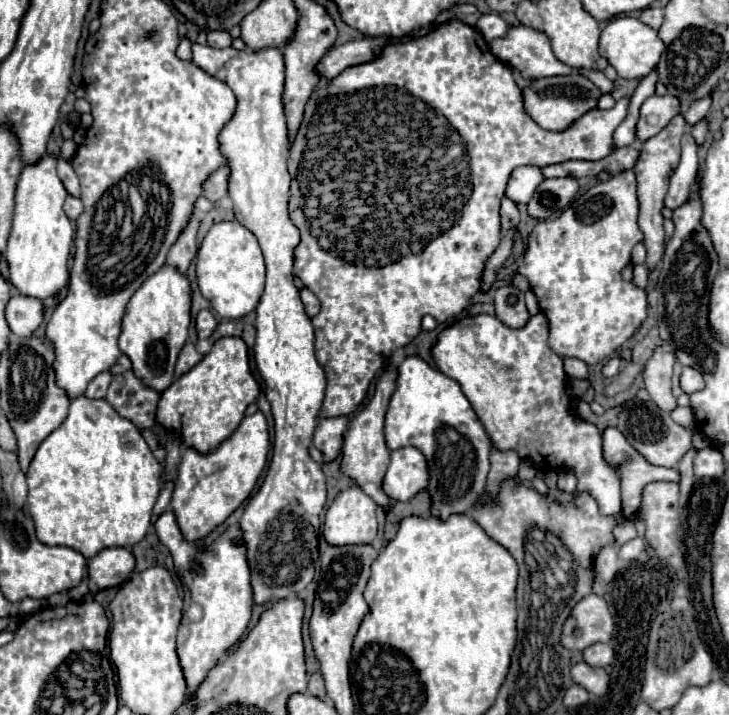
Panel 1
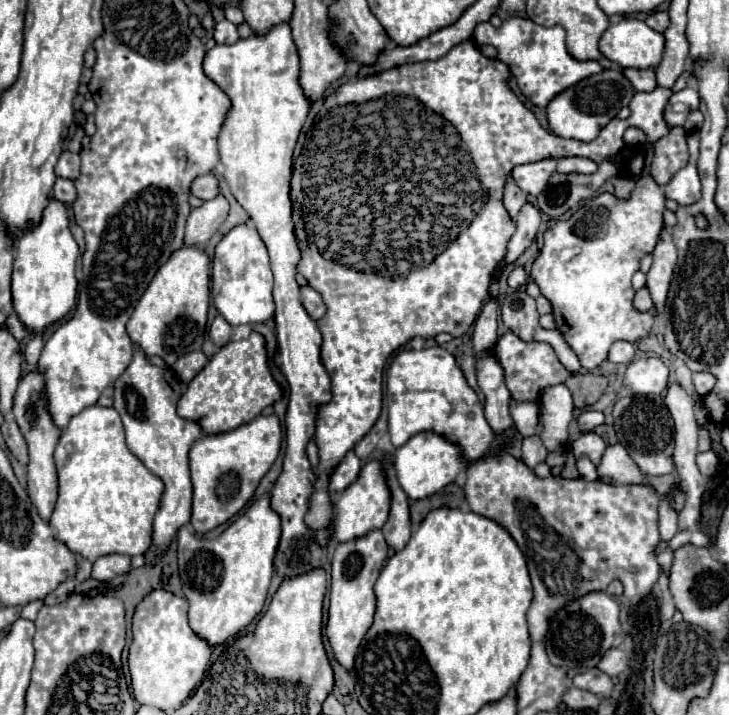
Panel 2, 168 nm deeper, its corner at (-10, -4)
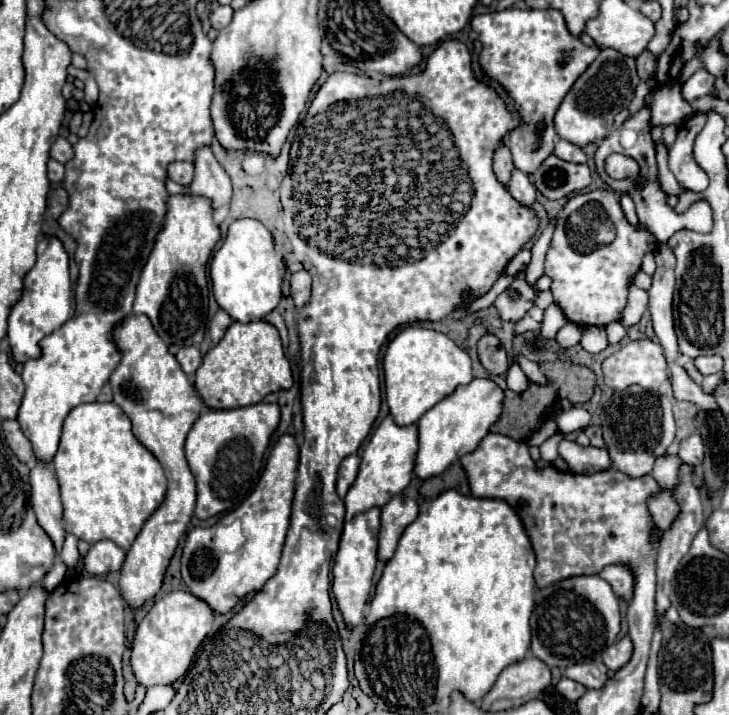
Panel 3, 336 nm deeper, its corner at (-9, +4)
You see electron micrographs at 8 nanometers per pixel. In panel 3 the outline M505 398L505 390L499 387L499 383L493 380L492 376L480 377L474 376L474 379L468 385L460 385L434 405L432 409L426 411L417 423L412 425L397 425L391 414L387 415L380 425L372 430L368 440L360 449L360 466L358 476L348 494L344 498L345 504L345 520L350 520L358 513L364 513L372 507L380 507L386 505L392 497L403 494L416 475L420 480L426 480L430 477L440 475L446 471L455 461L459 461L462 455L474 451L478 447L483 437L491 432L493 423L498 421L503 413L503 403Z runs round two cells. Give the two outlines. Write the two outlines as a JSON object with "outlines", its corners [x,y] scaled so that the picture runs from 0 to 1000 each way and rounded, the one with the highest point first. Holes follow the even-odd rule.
{"outlines":[[[[650,526],[642,538],[626,541],[617,552],[584,575],[573,589],[575,624],[568,663],[576,671],[604,664],[634,636],[650,631],[689,580],[691,557],[693,545],[675,526]]],[[[536,579],[510,601],[505,615],[494,628],[491,666],[472,697],[473,727],[480,727],[491,717],[499,717],[510,709],[529,706],[538,695],[553,691],[567,670],[571,636],[575,624],[573,590],[565,594],[545,594]]]]}

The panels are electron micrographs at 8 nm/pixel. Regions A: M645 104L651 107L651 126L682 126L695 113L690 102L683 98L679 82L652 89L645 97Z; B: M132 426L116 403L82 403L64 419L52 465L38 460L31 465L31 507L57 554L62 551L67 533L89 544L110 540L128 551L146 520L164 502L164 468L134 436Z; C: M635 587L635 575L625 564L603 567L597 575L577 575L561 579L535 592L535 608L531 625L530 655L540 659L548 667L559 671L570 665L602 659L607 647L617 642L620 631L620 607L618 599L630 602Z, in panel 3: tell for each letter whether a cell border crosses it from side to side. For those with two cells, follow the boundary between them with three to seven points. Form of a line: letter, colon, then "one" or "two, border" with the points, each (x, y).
A: one
B: two, border (52, 465), (52, 470), (59, 486), (63, 527), (67, 532)
C: two, border (598, 576), (605, 580), (618, 598)

